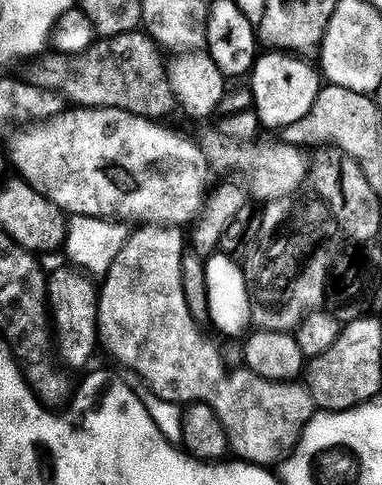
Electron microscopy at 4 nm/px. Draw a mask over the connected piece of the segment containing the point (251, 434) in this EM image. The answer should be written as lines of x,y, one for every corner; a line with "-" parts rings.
241,369
239,383
243,383
243,419
241,423
221,423
229,442
229,451
237,454
234,456
238,460
250,465
271,465
269,463
277,458
280,460
286,454
285,442
289,435
296,436
314,414
314,396
304,386
293,387
297,385
267,381
248,369

